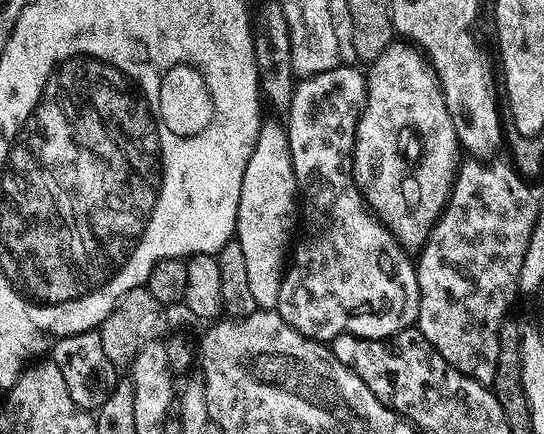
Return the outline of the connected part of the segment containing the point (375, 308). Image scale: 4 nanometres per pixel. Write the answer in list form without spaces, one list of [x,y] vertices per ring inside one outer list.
[[[340,63],[332,71],[320,71],[320,75],[301,78],[295,84],[290,108],[284,117],[292,167],[302,200],[300,225],[306,228],[306,234],[302,238],[299,236],[293,246],[292,260],[282,279],[276,311],[293,329],[323,343],[333,341],[341,333],[389,339],[404,326],[410,327],[417,322],[420,307],[415,262],[406,258],[409,257],[407,250],[366,208],[354,181],[356,127],[366,106],[366,73],[359,69]]]

